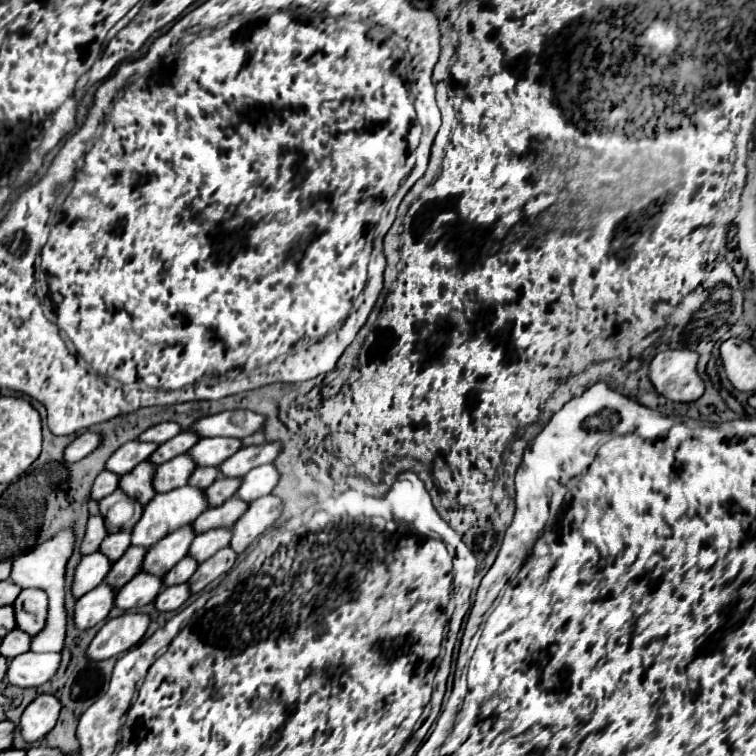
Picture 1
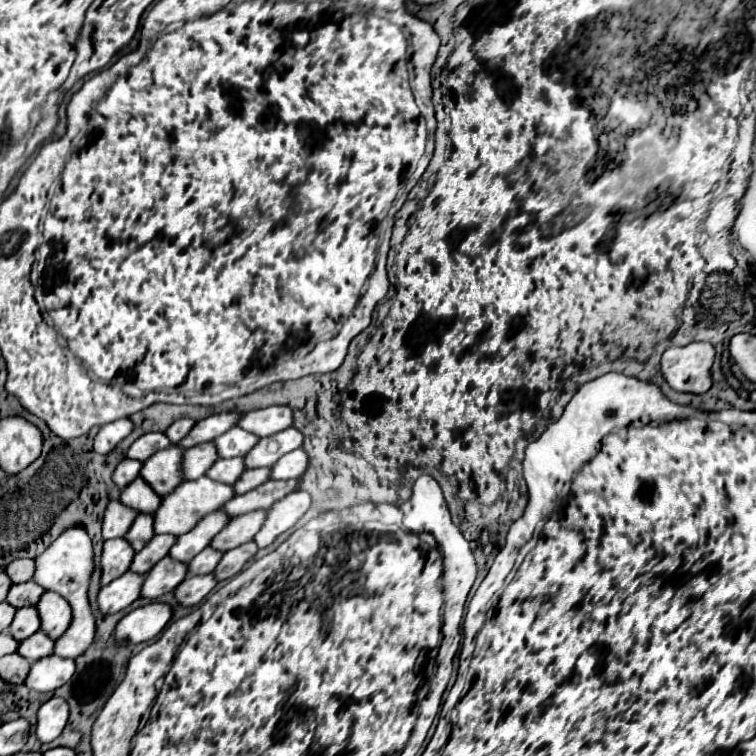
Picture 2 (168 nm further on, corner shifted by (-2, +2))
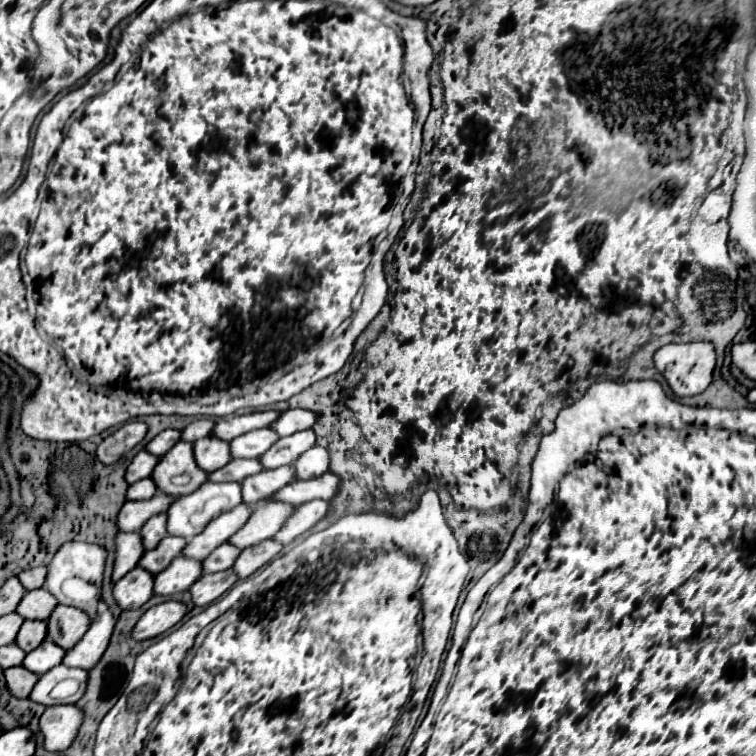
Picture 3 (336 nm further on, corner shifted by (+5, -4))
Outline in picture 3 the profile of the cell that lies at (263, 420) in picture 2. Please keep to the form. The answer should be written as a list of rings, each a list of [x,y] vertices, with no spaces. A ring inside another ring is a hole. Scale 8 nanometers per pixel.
[[[289,409],[271,427],[281,437],[285,437],[285,435],[291,435],[291,433],[299,433],[303,429],[311,429],[315,423],[317,423],[317,415],[313,411],[307,411],[307,409]]]

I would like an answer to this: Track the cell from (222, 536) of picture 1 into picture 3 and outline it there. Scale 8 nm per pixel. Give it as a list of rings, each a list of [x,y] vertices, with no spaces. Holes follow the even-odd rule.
[[[279,501],[261,503],[259,507],[255,507],[255,515],[251,515],[247,525],[241,531],[237,531],[229,539],[229,543],[235,543],[235,547],[239,549],[247,549],[255,543],[261,543],[263,539],[269,539],[285,525],[285,521],[293,515],[293,511],[295,507],[289,503]]]

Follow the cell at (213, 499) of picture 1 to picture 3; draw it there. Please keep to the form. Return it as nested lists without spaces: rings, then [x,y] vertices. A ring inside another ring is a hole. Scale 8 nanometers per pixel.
[[[291,465],[271,469],[271,471],[265,469],[259,475],[247,477],[241,483],[243,485],[243,501],[249,505],[269,501],[279,489],[283,489],[287,483],[291,483],[295,479],[297,479],[297,473],[295,473],[295,467],[291,467]]]

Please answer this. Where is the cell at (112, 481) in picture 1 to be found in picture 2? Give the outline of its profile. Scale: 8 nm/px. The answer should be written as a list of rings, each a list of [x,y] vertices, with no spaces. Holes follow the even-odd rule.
[[[122,459],[118,463],[118,467],[114,469],[114,483],[124,489],[130,481],[134,481],[140,473],[140,461],[134,461],[134,459]]]

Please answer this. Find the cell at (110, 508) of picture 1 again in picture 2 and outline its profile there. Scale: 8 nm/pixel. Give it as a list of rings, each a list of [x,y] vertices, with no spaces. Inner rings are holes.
[[[138,477],[122,489],[120,503],[130,507],[136,513],[150,513],[152,515],[160,505],[160,497],[154,491],[150,491],[150,485],[144,485],[144,481]]]

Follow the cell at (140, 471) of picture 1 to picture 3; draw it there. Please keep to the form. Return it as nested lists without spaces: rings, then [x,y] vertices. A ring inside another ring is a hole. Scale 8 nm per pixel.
[[[179,441],[167,455],[163,455],[151,477],[159,491],[175,497],[193,493],[207,481],[207,473],[195,463],[193,443],[189,441]]]

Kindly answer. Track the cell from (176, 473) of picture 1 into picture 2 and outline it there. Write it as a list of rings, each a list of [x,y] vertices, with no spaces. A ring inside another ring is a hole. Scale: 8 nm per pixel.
[[[202,443],[184,451],[182,457],[182,481],[194,481],[206,473],[206,469],[218,459],[214,443]]]

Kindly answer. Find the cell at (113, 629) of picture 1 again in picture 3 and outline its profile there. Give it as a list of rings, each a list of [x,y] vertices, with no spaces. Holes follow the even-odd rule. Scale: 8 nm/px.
[[[165,601],[145,611],[145,615],[139,619],[139,623],[133,629],[133,637],[137,641],[157,637],[165,631],[169,631],[173,625],[177,625],[187,613],[187,605],[181,601]]]

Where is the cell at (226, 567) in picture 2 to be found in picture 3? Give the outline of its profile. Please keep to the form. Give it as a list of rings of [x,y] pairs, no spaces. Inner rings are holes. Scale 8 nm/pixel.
[[[265,539],[253,547],[247,547],[241,551],[239,559],[235,561],[235,571],[239,575],[239,579],[247,579],[253,573],[257,573],[261,567],[265,567],[275,555],[279,555],[283,549],[283,545],[275,539]]]

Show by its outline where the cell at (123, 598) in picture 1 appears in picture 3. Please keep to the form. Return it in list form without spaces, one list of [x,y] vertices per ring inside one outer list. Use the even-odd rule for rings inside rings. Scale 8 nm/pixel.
[[[179,555],[179,559],[175,559],[165,571],[155,575],[155,593],[173,595],[179,591],[187,591],[201,575],[203,575],[203,561]]]

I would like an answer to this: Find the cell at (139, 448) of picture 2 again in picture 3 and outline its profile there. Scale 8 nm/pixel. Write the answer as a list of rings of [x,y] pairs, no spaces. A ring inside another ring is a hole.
[[[169,429],[169,431],[163,431],[163,433],[159,433],[151,443],[147,443],[147,451],[149,453],[153,453],[153,455],[157,455],[157,457],[163,457],[175,443],[179,443],[181,441],[181,431],[177,431],[177,429]]]

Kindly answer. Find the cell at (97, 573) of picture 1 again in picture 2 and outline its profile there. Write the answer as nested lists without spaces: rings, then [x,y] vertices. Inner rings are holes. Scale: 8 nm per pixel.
[[[118,537],[118,539],[106,541],[100,557],[100,571],[102,571],[100,585],[108,585],[116,577],[124,575],[130,567],[132,557],[134,557],[134,549],[130,549],[126,539]]]

